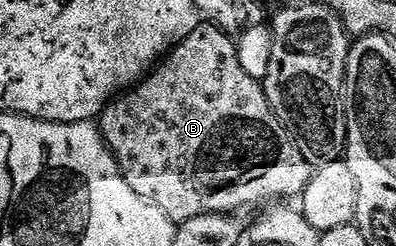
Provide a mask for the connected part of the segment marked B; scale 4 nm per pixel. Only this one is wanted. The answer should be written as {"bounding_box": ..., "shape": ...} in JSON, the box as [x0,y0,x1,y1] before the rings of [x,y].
{"bounding_box":[98,25,314,225],"shape":[[[211,25],[196,27],[194,33],[190,33],[190,37],[186,37],[186,41],[182,41],[168,52],[135,87],[113,99],[98,116],[100,133],[104,136],[104,142],[107,143],[108,148],[111,149],[112,156],[116,158],[126,185],[130,185],[130,189],[134,189],[134,193],[138,193],[138,197],[142,197],[146,202],[162,209],[162,213],[166,213],[166,217],[170,217],[177,225],[203,215],[236,213],[232,211],[238,210],[239,207],[256,207],[259,203],[270,202],[271,199],[292,201],[294,198],[293,200],[295,200],[297,197],[303,196],[314,170],[302,157],[295,141],[281,127],[278,117],[272,111],[272,106],[268,104],[261,80],[250,77],[250,73],[246,73],[246,69],[242,69],[242,61],[238,61],[236,44],[237,40],[233,36],[227,35],[221,27]]]}

